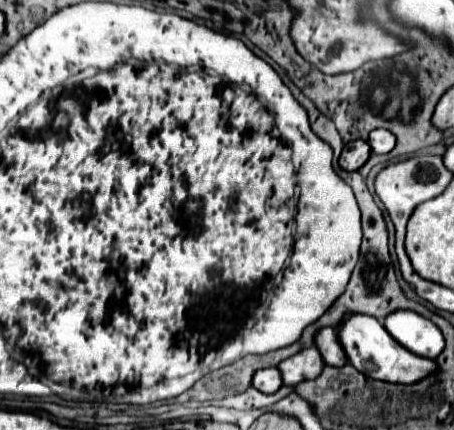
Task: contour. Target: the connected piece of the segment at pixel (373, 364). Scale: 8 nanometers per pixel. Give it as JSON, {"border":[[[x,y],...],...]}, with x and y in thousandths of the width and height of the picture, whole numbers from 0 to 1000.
{"border":[[[804,728],[760,733],[742,760],[742,779],[747,779],[751,807],[760,812],[769,844],[817,881],[861,886],[861,891],[910,891],[958,863],[958,844],[949,835],[936,835],[896,816],[888,802],[861,788],[852,765],[817,733],[804,733]]]}

